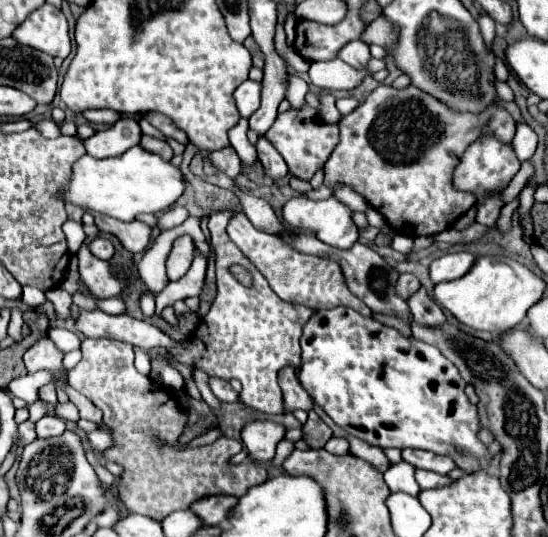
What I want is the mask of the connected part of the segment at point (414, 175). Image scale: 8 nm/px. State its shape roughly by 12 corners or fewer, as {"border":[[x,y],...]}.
{"border":[[381,84],[339,120],[325,184],[395,232],[435,236],[475,204],[451,182],[499,104],[473,114]]}

